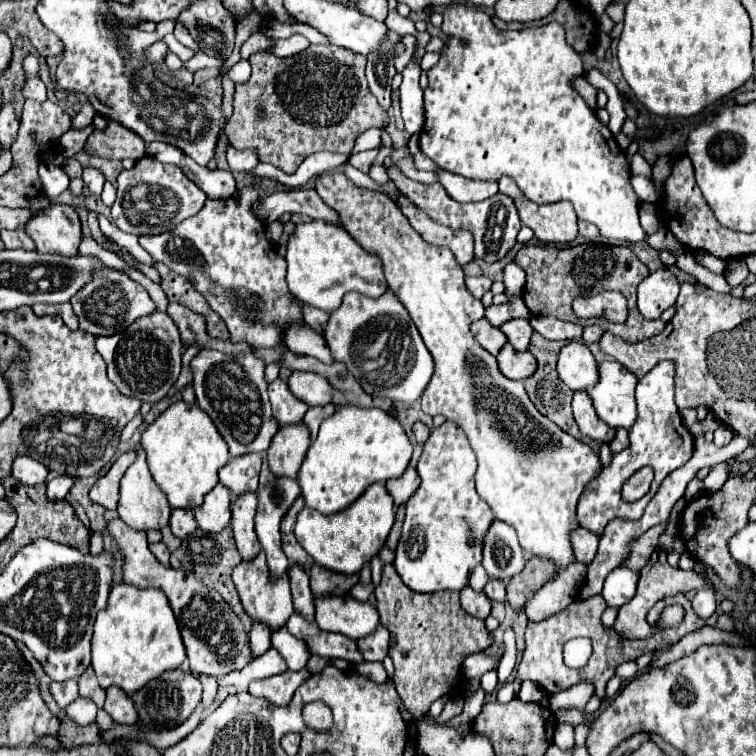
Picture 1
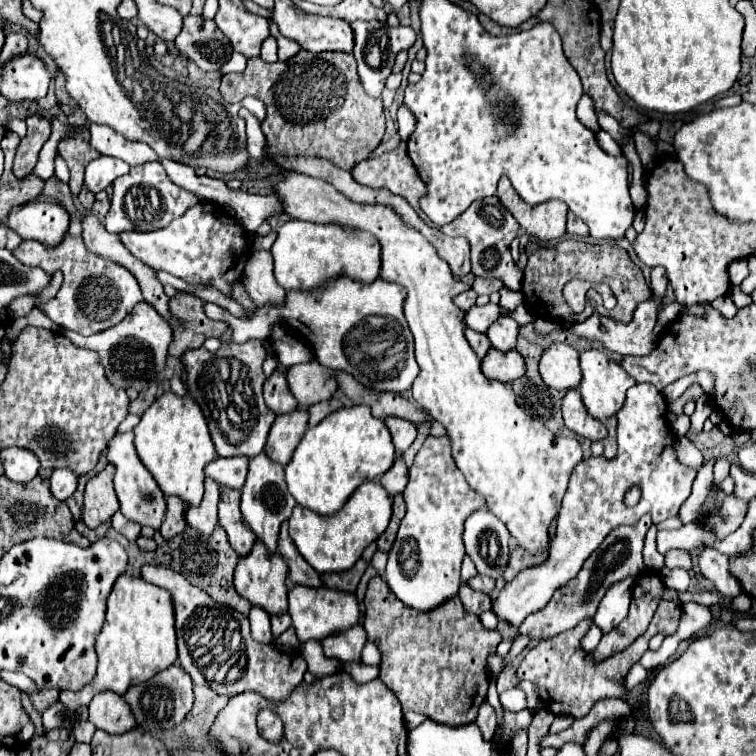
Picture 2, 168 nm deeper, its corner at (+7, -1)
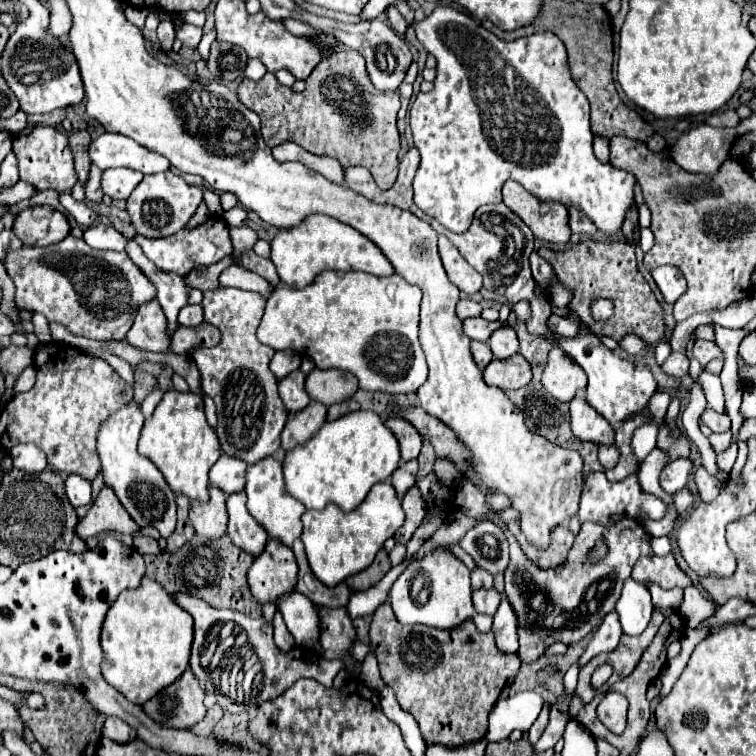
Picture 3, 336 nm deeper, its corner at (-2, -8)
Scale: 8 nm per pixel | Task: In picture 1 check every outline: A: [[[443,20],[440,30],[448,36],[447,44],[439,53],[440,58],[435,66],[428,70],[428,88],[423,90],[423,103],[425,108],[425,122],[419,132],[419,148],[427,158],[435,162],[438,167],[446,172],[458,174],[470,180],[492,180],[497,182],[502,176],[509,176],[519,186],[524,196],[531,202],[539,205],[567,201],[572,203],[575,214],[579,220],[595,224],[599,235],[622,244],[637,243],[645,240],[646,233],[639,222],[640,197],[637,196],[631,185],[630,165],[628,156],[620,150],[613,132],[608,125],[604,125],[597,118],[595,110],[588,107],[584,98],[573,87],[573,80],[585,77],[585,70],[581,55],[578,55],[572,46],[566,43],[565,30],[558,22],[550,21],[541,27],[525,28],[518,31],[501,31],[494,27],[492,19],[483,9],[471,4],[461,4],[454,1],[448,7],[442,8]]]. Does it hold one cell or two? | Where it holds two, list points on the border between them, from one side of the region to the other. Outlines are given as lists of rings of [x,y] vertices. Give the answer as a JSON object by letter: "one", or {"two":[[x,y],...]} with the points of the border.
{"A":"one"}

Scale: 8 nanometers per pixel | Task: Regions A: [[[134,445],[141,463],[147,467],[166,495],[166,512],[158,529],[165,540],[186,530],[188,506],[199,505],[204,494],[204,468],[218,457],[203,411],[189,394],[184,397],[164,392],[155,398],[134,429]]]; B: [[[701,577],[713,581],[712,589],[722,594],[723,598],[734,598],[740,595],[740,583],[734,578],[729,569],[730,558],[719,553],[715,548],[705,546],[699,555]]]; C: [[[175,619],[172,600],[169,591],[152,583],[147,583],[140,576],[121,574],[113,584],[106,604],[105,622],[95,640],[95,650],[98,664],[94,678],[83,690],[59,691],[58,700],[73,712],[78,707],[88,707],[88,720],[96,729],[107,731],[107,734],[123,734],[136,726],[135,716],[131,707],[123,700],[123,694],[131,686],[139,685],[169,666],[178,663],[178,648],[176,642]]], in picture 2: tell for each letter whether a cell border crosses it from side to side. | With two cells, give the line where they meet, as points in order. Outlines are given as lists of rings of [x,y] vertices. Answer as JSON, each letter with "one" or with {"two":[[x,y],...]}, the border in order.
{"A":{"two":[[166,497],[177,495],[187,506]]},"B":"one","C":{"two":[[122,696],[113,690],[102,690],[92,697],[88,706]]}}

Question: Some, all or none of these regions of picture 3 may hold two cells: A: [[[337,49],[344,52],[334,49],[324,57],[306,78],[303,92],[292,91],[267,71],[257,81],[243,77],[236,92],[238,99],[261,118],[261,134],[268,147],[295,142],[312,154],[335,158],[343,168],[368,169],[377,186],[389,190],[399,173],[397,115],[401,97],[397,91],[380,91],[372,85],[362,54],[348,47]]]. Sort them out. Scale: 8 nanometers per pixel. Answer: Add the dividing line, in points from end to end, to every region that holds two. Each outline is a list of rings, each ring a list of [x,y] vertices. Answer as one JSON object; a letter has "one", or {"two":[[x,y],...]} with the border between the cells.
{"A":"one"}

